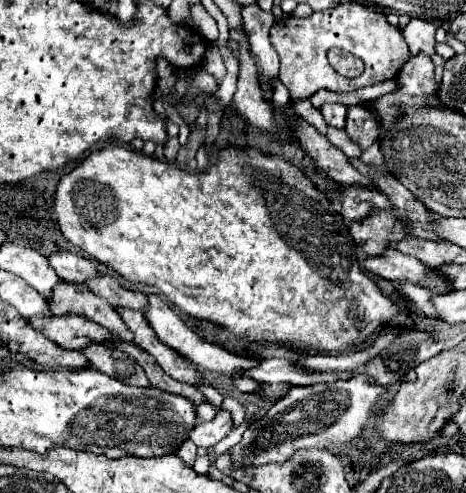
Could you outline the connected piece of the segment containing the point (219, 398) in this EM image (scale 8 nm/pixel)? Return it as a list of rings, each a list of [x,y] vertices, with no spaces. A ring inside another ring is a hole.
[[[203,383],[199,389],[201,389],[201,393],[205,393],[205,397],[209,399],[209,403],[213,403],[215,409],[221,409],[225,395],[221,395],[221,393],[219,393],[217,389],[213,389],[209,383]]]

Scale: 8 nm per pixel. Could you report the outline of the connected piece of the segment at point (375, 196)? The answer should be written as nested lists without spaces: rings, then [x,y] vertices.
[[[341,189],[339,193],[343,209],[341,217],[351,223],[351,221],[363,221],[363,217],[369,217],[373,211],[387,211],[393,209],[389,199],[383,193],[369,193],[367,189]]]

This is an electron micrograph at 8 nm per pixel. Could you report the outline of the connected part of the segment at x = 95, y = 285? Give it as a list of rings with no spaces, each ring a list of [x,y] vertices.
[[[101,275],[93,281],[87,281],[87,285],[89,285],[89,291],[93,291],[97,297],[109,301],[113,307],[127,307],[127,309],[135,309],[139,313],[147,311],[147,297],[143,293],[123,289],[109,275]]]

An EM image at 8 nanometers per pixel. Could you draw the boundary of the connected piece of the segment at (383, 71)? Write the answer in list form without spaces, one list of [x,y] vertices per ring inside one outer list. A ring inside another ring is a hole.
[[[355,1],[341,3],[329,11],[313,13],[305,19],[291,17],[283,23],[283,27],[271,27],[269,31],[271,45],[277,49],[281,59],[281,83],[287,87],[291,101],[303,101],[309,99],[319,89],[335,91],[335,93],[347,93],[355,91],[367,85],[381,83],[405,65],[409,59],[409,47],[405,45],[405,37],[401,29],[387,23],[385,15],[375,11],[373,7],[359,5]],[[331,47],[345,48],[353,55],[361,57],[365,63],[365,71],[357,79],[341,77],[333,71],[333,67],[327,63],[327,51]]]

